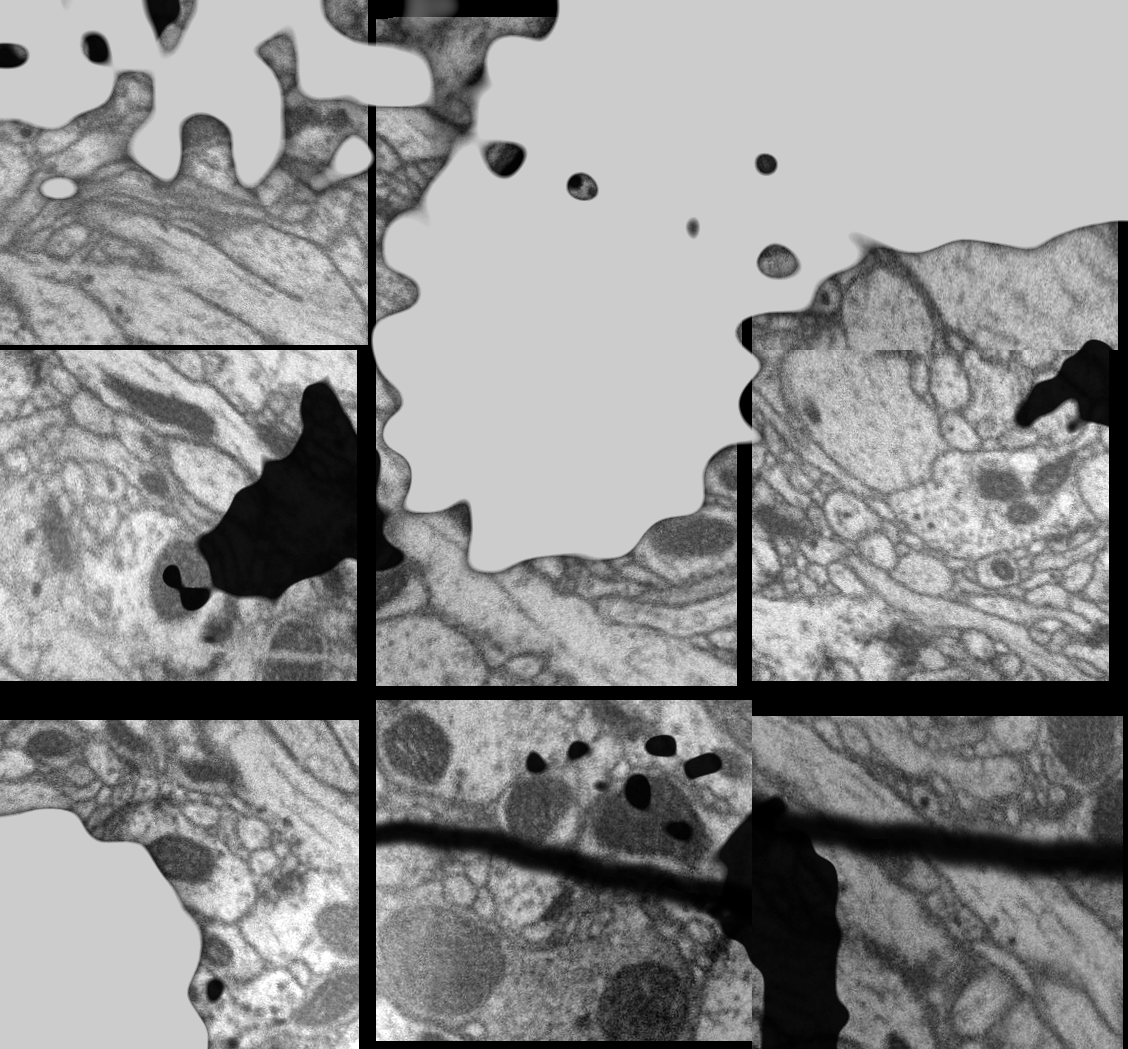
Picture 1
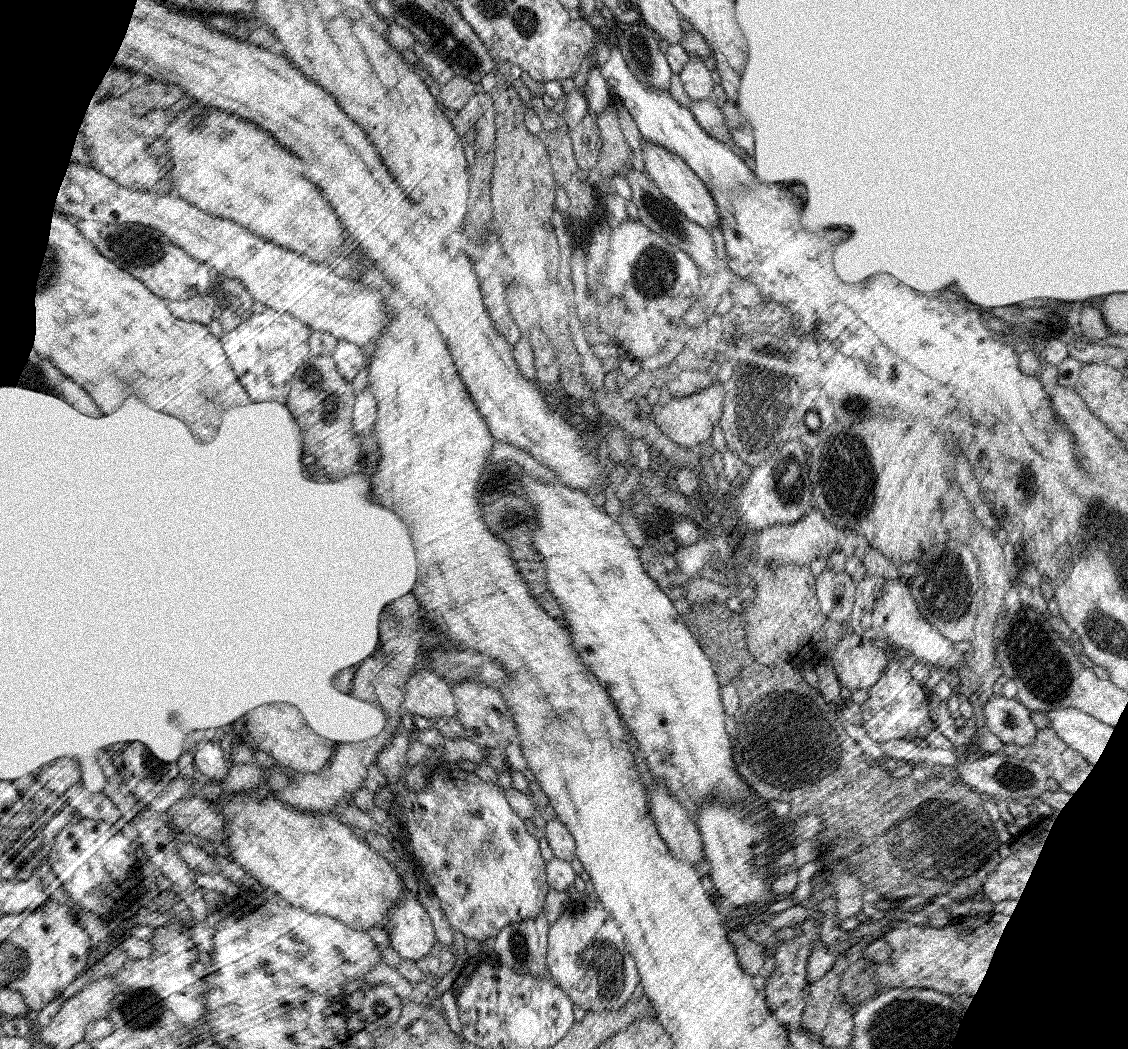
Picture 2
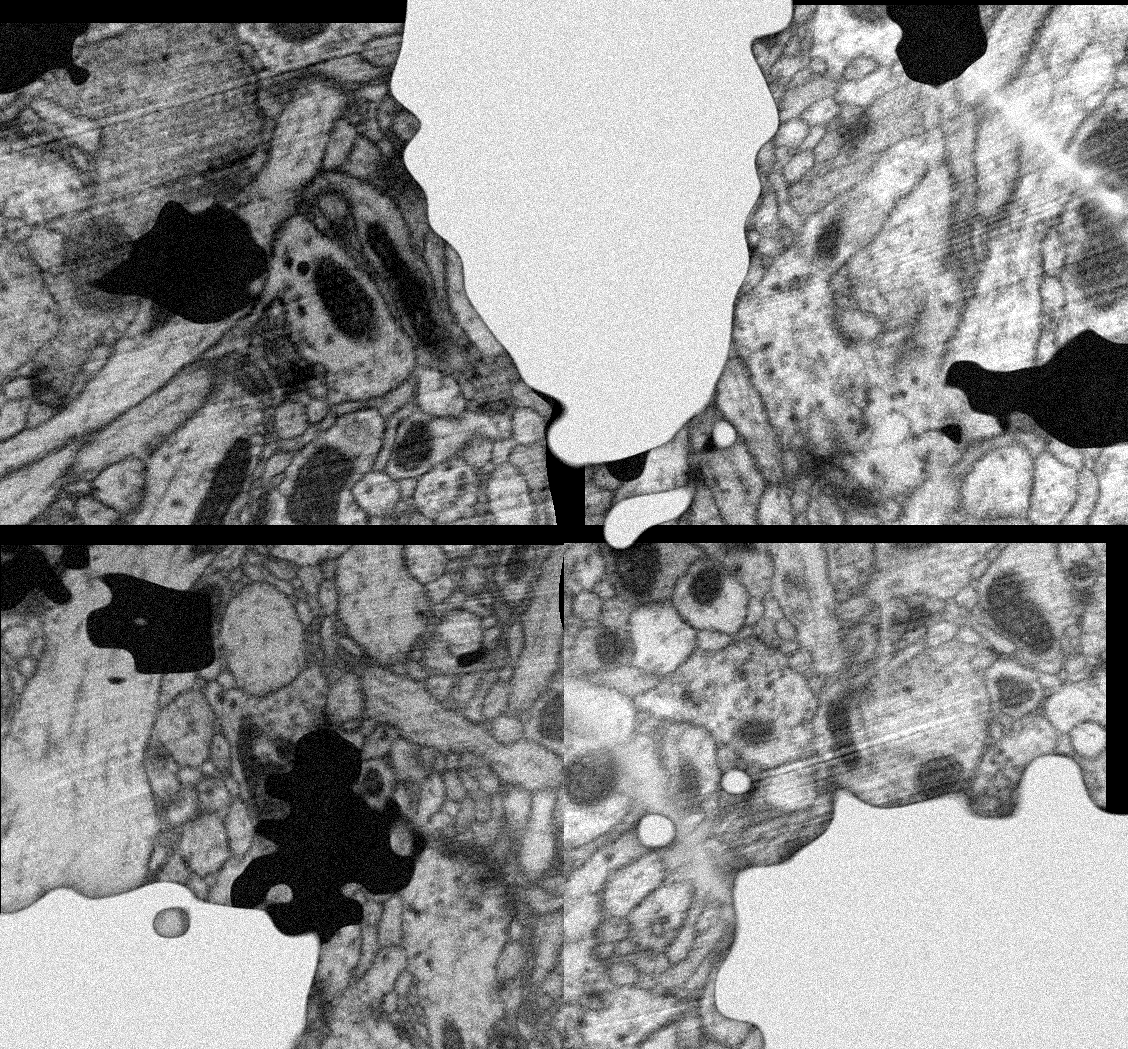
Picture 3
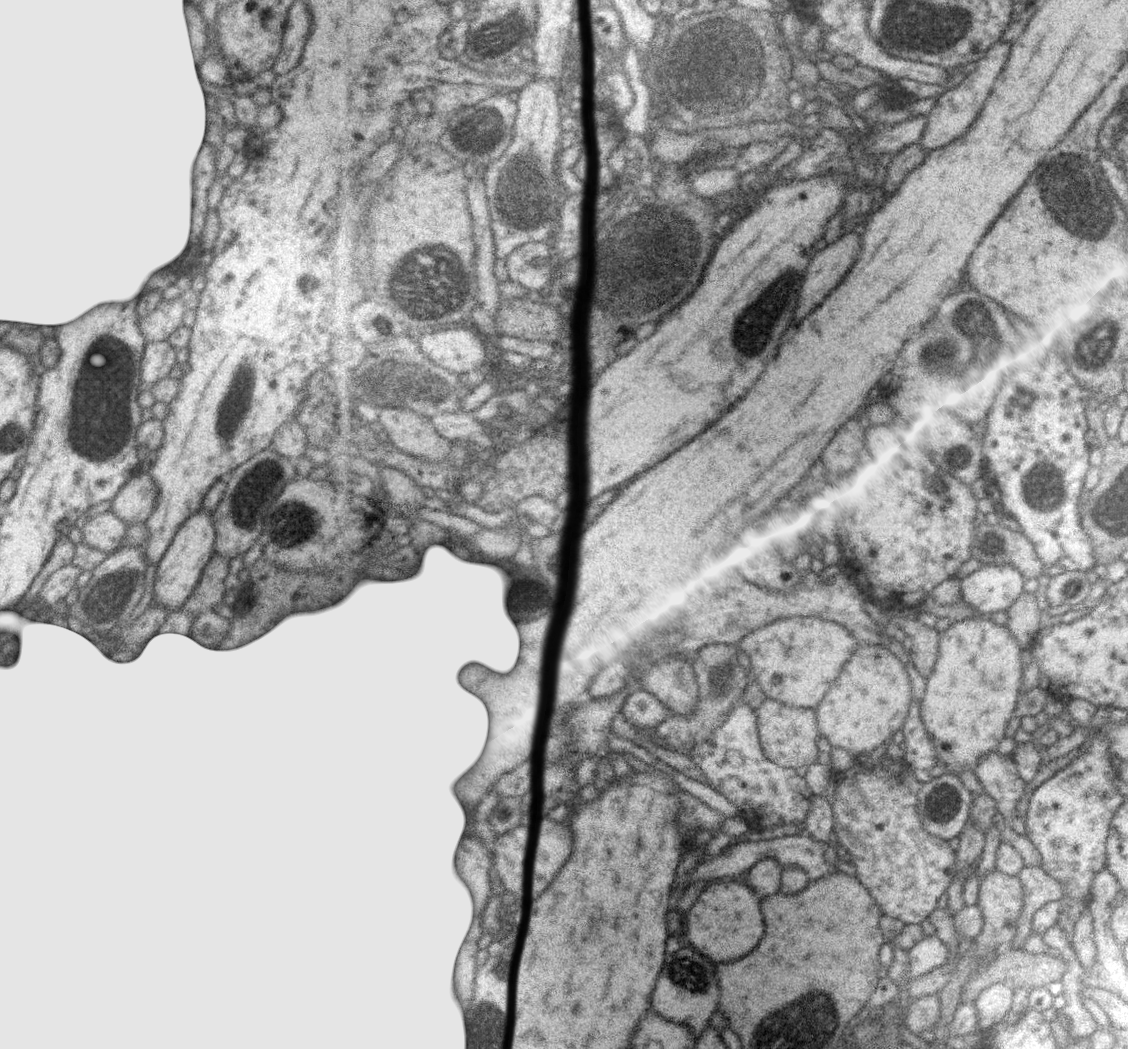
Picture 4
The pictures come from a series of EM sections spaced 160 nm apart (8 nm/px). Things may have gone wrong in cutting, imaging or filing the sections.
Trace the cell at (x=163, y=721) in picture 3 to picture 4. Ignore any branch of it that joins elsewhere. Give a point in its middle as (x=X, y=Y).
(x=790, y=735)

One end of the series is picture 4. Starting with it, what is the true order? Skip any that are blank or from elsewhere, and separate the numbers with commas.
4, 2, 1, 3

